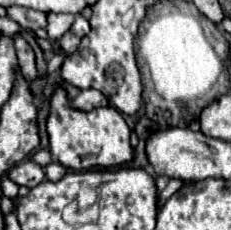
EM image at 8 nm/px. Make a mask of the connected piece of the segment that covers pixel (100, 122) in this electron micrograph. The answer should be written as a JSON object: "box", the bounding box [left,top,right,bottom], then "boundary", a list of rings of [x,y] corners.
{"box":[47,86,133,170],"boundary":[[[53,86],[49,116],[47,116],[47,134],[51,154],[65,166],[73,170],[91,170],[91,168],[109,168],[121,166],[133,158],[133,148],[129,142],[131,130],[125,124],[123,116],[113,108],[95,108],[95,110],[77,110],[71,108],[67,90],[63,86]]]}

